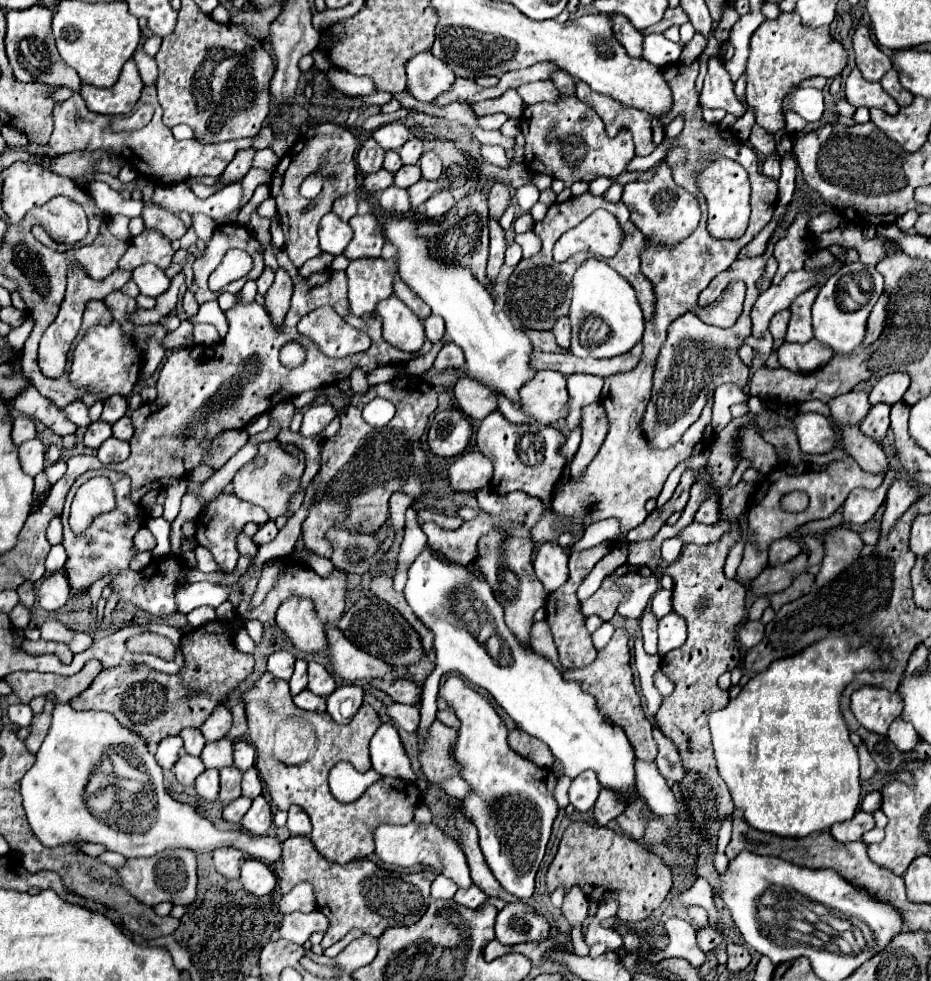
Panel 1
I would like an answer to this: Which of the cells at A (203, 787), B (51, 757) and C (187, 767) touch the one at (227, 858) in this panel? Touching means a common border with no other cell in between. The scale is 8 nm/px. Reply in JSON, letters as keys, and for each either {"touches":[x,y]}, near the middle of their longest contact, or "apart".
{"A":"apart","B":{"touches":[226,846]},"C":"apart"}

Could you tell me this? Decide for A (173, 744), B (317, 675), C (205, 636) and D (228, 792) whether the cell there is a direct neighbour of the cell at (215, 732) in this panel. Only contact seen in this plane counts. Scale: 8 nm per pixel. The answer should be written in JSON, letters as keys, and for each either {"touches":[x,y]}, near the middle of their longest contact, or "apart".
{"A":"apart","B":"apart","C":{"touches":[210,715]},"D":"apart"}

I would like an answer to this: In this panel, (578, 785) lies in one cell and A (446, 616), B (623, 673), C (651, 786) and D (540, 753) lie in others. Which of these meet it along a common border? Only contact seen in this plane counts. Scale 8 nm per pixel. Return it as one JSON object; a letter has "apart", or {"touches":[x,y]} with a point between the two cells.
{"A":{"touches":[594,772]},"B":"apart","C":"apart","D":"apart"}

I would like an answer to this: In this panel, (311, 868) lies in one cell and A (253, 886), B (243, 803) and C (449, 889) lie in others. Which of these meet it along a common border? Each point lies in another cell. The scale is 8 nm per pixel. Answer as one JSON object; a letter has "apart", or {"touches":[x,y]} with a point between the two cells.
{"A":{"touches":[277,881]},"B":"apart","C":{"touches":[430,887]}}

